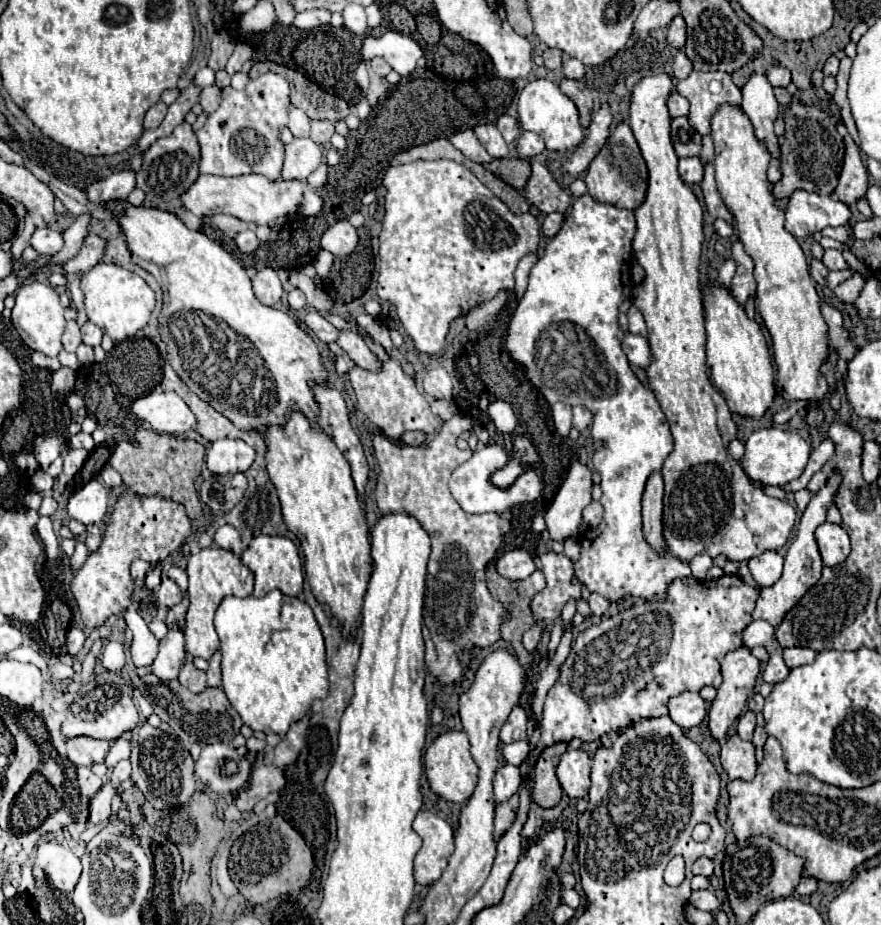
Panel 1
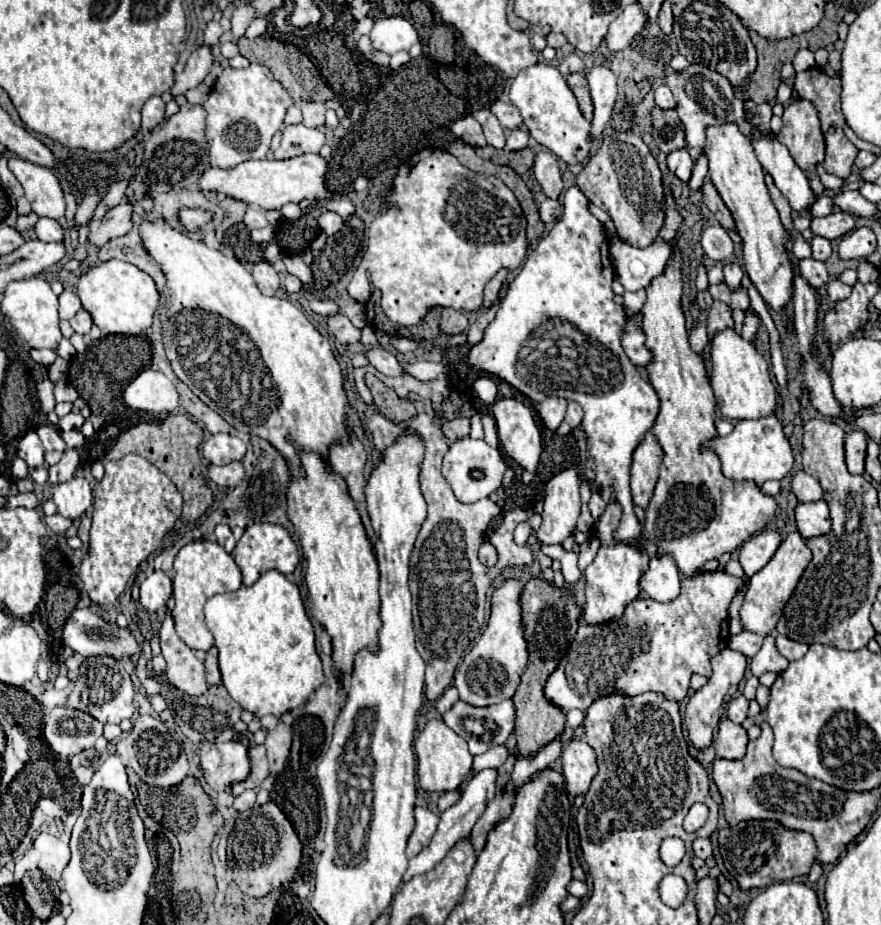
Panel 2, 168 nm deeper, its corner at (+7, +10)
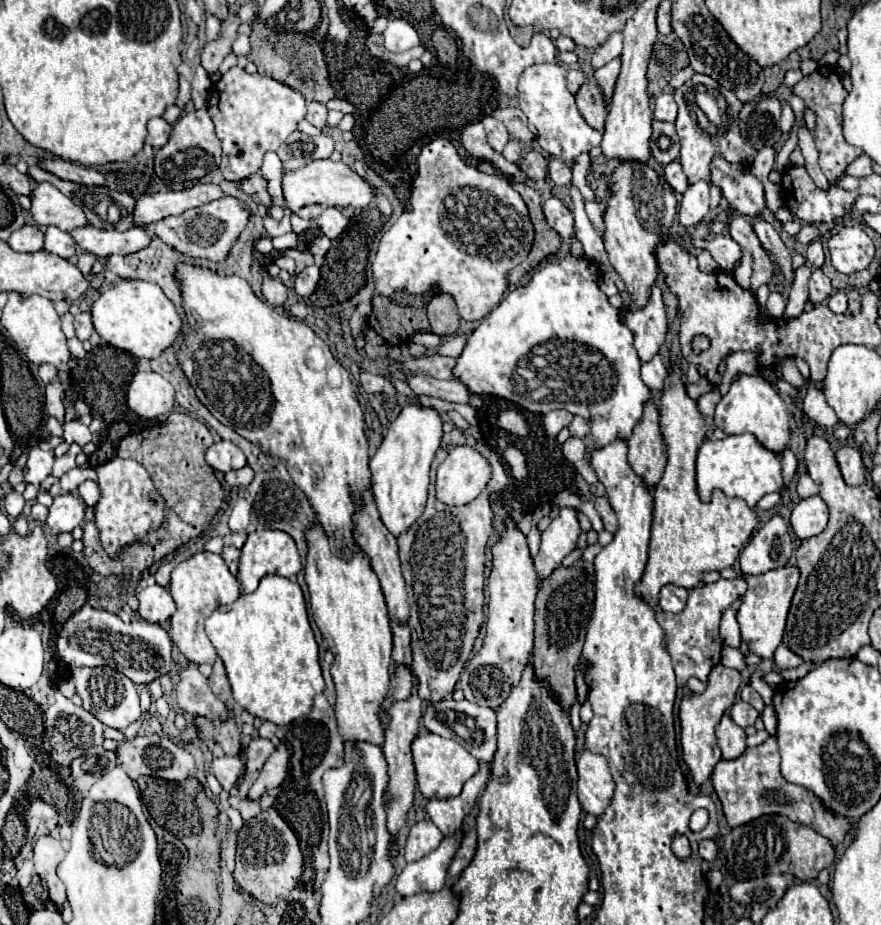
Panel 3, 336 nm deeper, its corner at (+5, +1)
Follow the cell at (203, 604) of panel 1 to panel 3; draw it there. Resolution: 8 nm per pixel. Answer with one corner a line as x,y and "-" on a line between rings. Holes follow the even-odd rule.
198,552
188,560
180,562
172,570
170,594
176,602
176,612
170,618
170,638
178,650
194,664
214,664
216,650
204,632
204,620
220,606
232,604
240,596
240,584
236,576
228,570
220,554

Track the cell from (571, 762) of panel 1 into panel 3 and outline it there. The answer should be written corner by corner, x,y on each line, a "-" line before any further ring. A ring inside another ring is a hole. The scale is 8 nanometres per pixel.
582,750
576,760
576,766
580,806
584,808
584,812
600,816
614,792
614,782
606,758
590,750

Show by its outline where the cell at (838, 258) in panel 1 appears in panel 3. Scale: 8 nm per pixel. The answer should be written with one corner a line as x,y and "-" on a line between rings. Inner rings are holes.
816,240
816,242
812,242
812,244
808,246
806,264
812,266
812,268
822,268
822,264
824,264
824,248
822,248
820,240

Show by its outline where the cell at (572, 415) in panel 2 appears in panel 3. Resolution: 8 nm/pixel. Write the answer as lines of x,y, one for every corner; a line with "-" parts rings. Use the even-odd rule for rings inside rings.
574,416
574,420
570,422
568,430
570,430
570,436
584,438
584,436
590,434
590,424
588,424
588,420
584,420
582,416

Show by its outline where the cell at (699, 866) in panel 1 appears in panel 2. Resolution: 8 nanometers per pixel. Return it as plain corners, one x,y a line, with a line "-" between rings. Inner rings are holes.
696,839
694,841
694,853
696,853
696,857
702,857
702,859
706,859
706,857
710,857
712,855
712,843
710,843
710,839

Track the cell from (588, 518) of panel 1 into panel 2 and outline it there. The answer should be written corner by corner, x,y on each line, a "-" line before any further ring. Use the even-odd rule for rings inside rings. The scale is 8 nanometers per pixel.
598,491
592,493
588,505
590,505
590,513
592,513
594,519
598,519
598,517
604,513
604,509
606,509
606,503
604,503
604,499
602,499
602,495
600,495

